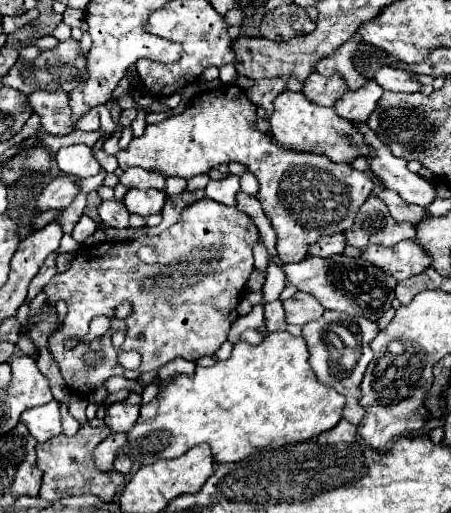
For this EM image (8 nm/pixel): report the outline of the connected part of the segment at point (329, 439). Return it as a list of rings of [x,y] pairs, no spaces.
[[[341,419],[333,429],[325,431],[319,435],[319,443],[321,445],[335,445],[335,443],[351,443],[357,435],[357,427],[353,423],[349,423],[347,419]]]

